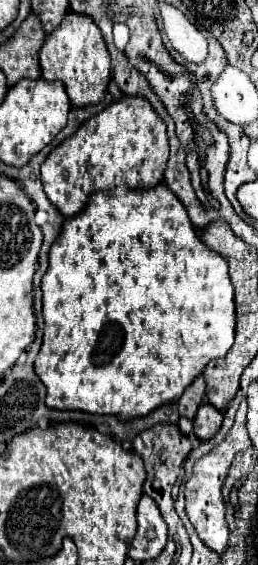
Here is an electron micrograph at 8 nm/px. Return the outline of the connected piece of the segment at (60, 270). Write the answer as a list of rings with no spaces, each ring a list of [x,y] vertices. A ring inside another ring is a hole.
[[[165,183],[153,187],[153,189],[119,189],[119,191],[97,191],[93,197],[89,197],[89,205],[75,217],[69,217],[61,229],[61,237],[57,237],[57,241],[53,243],[53,249],[49,251],[49,269],[45,271],[43,275],[43,281],[41,281],[41,289],[43,289],[43,317],[45,317],[45,335],[43,335],[43,345],[41,345],[41,351],[35,359],[35,373],[39,375],[39,379],[43,381],[45,389],[47,389],[47,399],[45,403],[51,407],[51,409],[59,409],[59,411],[85,411],[85,413],[93,413],[93,415],[115,415],[117,419],[121,421],[127,421],[127,419],[133,419],[133,417],[145,417],[149,415],[153,409],[165,405],[165,403],[173,403],[181,397],[181,393],[185,391],[185,387],[203,373],[205,365],[211,361],[211,359],[217,359],[217,357],[225,357],[227,351],[231,349],[233,341],[235,341],[235,301],[233,301],[233,285],[231,285],[231,279],[227,275],[227,261],[223,255],[219,255],[217,251],[205,247],[205,243],[199,239],[193,223],[189,221],[187,213],[185,213],[185,207],[181,205],[181,201],[177,201],[177,197],[173,197],[173,193],[169,193],[169,189],[165,189]]]

